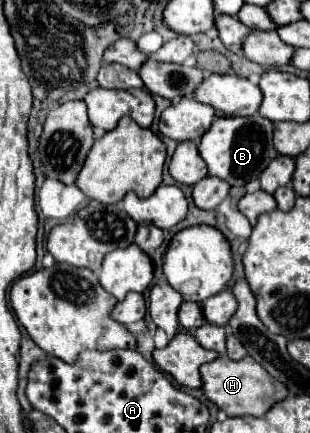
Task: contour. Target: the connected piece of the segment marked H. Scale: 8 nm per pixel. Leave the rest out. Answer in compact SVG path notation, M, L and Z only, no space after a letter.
M220 355L216 361L206 363L200 367L202 373L202 391L206 397L216 403L222 411L226 411L230 417L242 417L242 415L254 415L254 417L264 417L270 407L274 407L278 401L286 399L288 389L274 377L270 377L262 365L258 365L250 355L232 361L226 355Z

